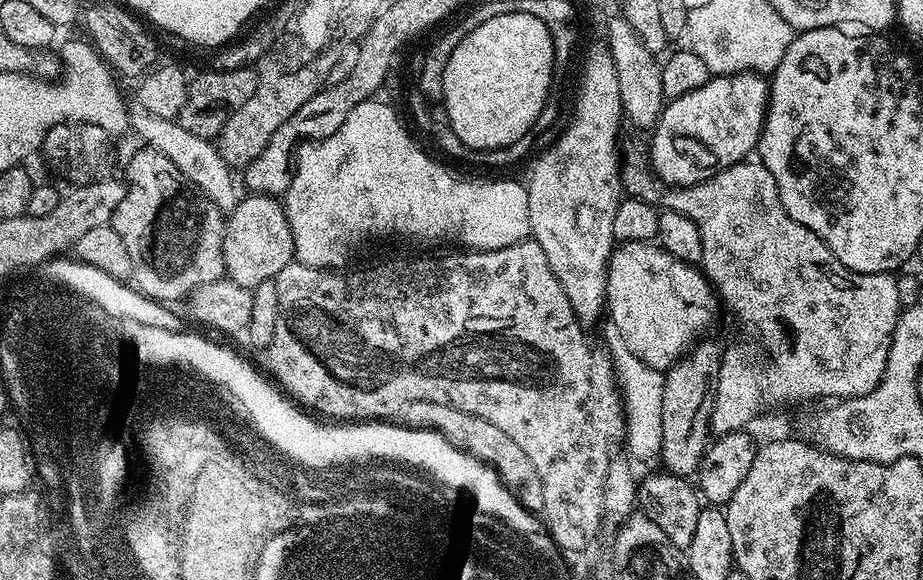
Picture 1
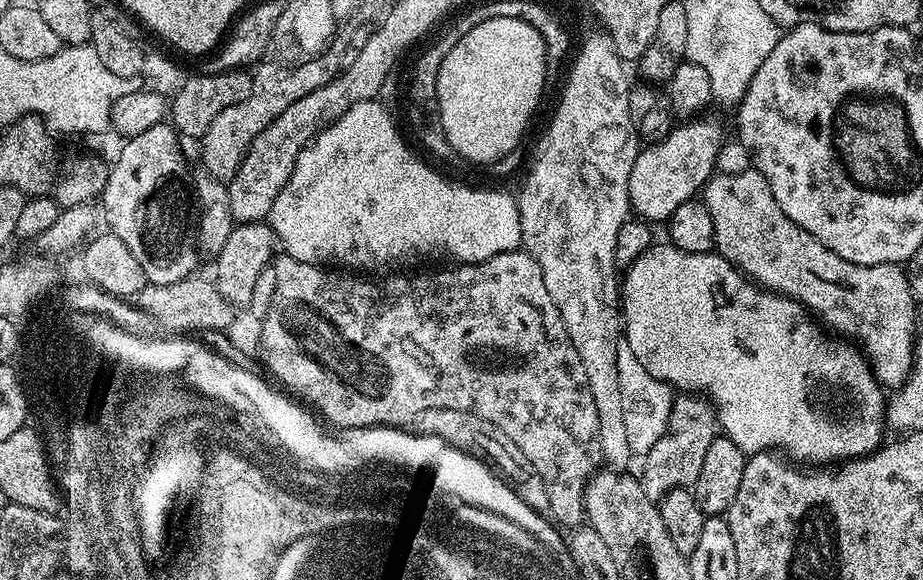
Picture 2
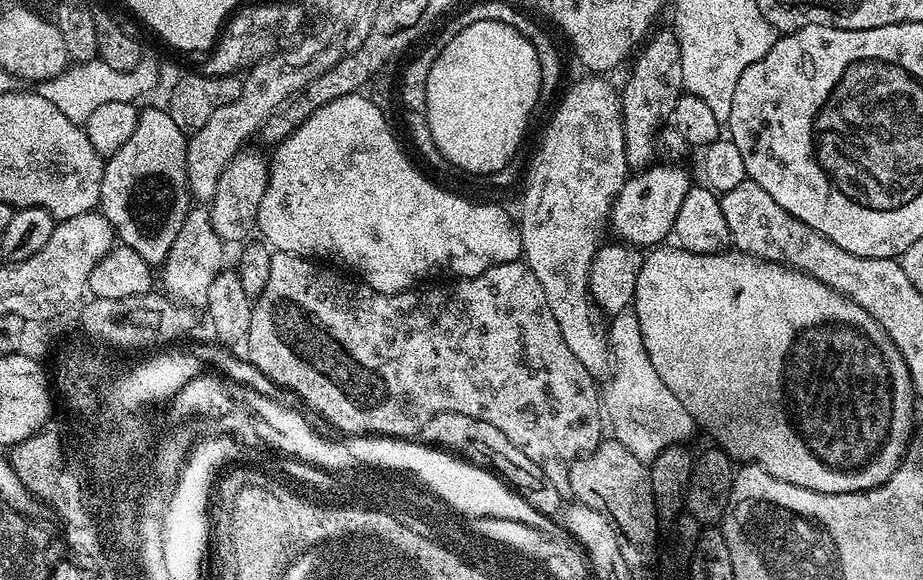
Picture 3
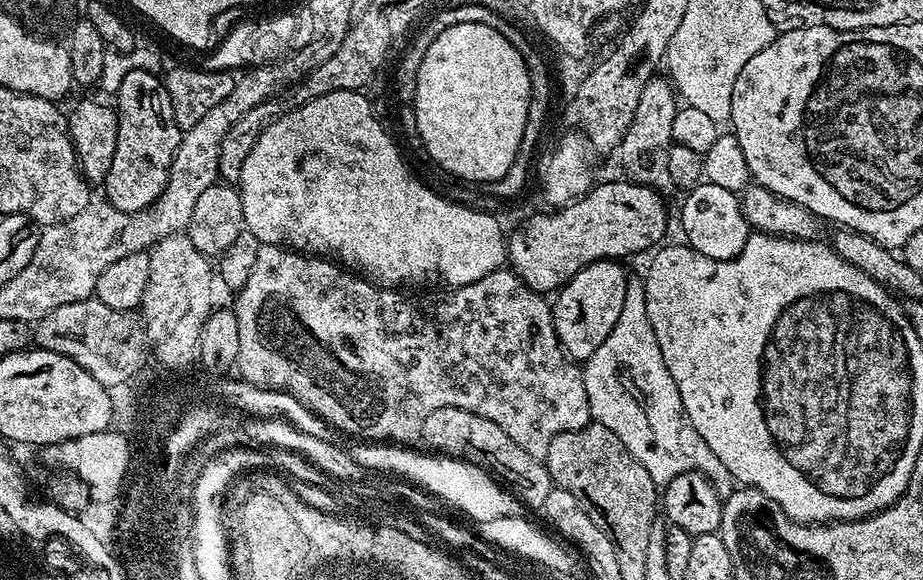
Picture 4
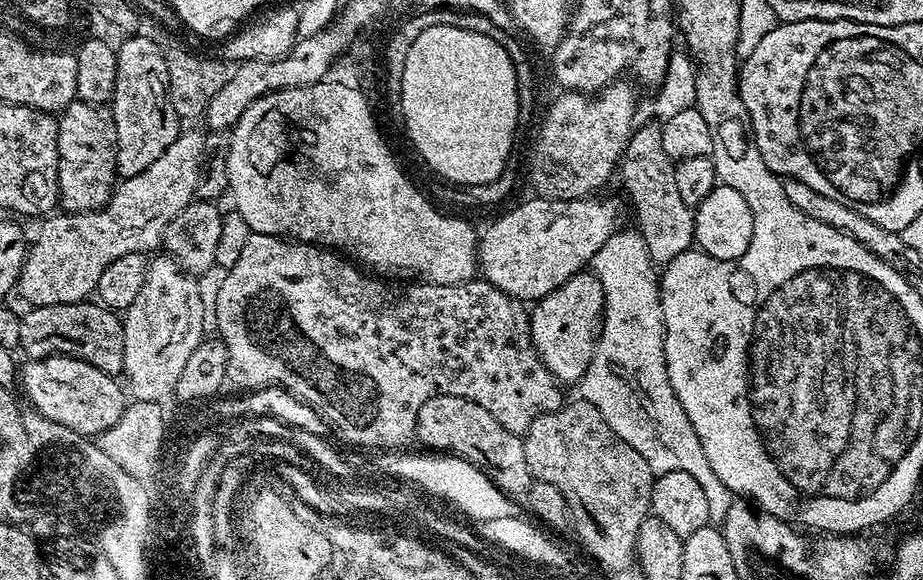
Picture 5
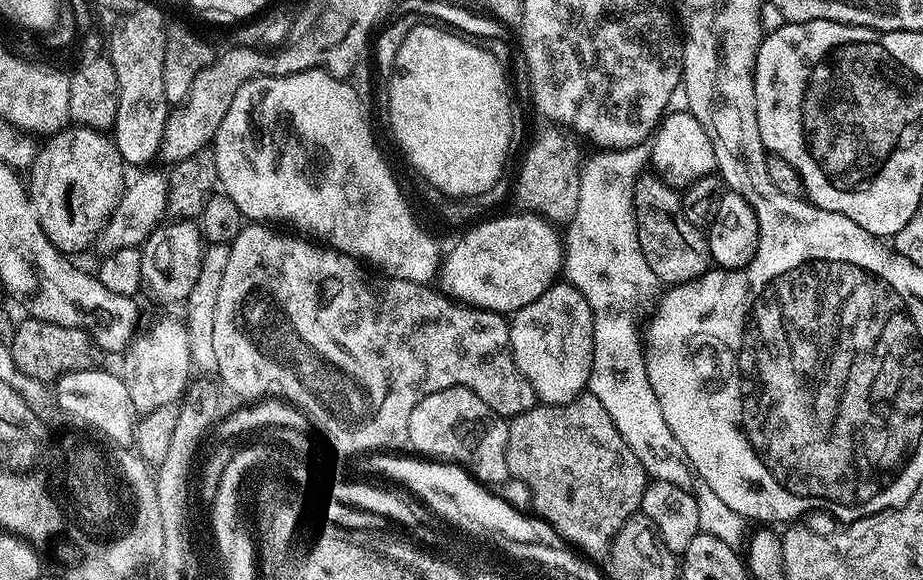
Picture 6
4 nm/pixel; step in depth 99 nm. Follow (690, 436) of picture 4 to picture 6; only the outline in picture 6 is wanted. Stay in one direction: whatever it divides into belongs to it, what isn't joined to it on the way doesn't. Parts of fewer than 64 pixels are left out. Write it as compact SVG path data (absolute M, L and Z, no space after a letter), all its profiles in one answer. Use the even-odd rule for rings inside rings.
M566 242L566 255L564 258L563 275L567 283L573 284L578 291L583 292L584 297L590 302L590 310L594 314L594 362L590 370L587 391L592 393L602 406L606 406L606 414L614 418L614 426L618 426L618 434L634 450L638 462L642 462L644 471L652 480L662 482L674 482L674 486L682 486L698 502L698 522L700 531L706 534L714 534L722 538L722 542L736 546L739 545L745 535L744 527L746 521L739 516L714 490L710 485L697 474L692 468L682 448L682 442L674 436L670 426L666 424L666 417L662 414L662 406L658 404L658 394L654 394L654 386L651 385L650 374L648 373L648 357L646 355L645 337L640 337L640 316L653 311L658 297L662 292L662 285L656 279L654 270L650 270L646 258L642 258L642 246L638 244L610 244L610 242Z

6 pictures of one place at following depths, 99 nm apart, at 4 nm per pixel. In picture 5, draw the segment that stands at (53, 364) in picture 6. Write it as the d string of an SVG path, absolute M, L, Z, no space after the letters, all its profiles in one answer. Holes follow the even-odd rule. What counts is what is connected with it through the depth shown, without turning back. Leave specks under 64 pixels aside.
M81 302L78 304L55 304L41 308L29 307L20 317L22 322L21 353L28 355L29 361L47 360L59 352L73 352L71 360L85 360L90 366L102 370L108 376L119 377L124 371L124 325L121 317L111 308L99 302Z

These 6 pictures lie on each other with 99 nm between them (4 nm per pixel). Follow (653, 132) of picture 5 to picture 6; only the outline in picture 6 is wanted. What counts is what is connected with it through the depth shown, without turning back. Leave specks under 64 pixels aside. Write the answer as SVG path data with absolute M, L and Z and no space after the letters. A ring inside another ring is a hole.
M641 174L634 186L632 205L642 258L646 258L661 285L685 284L709 271L712 255L708 249L708 237L687 220L683 213L681 193L677 189L656 174Z

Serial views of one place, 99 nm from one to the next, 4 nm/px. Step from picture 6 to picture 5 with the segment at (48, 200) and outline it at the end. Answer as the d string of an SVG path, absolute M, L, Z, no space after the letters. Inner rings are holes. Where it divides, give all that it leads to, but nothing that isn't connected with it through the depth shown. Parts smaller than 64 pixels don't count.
M75 99L59 113L58 190L59 207L65 213L94 212L103 208L118 183L116 171L116 127L111 111Z

